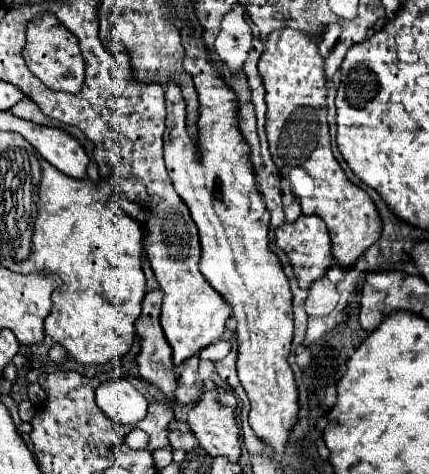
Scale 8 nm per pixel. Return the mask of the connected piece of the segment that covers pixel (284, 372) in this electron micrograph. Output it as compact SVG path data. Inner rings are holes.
M184 34L184 68L192 74L194 86L198 92L200 102L200 118L198 118L198 152L200 162L196 162L196 146L190 140L186 132L186 112L184 112L184 100L174 82L168 84L166 90L166 132L164 132L164 160L168 174L172 178L172 184L178 192L178 196L186 202L192 220L196 222L200 230L200 246L202 246L202 258L200 258L200 272L208 280L208 284L224 298L224 302L232 308L232 316L236 320L236 338L238 338L238 378L248 394L250 400L250 426L256 432L256 436L272 448L276 454L284 454L284 446L298 422L300 402L298 402L298 386L294 380L294 372L288 364L290 356L290 344L292 344L292 292L288 278L282 270L280 258L270 250L268 246L268 224L270 224L270 212L266 210L266 204L262 196L258 194L256 176L252 172L250 164L250 148L242 140L238 126L236 126L236 96L234 92L220 80L216 74L208 52L200 50L196 46L194 36Z

